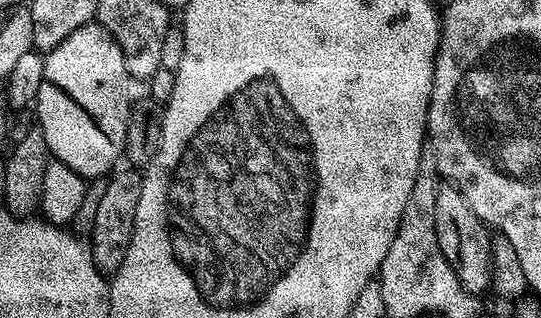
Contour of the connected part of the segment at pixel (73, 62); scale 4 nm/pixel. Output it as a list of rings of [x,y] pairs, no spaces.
[[[91,22],[80,26],[80,30],[68,34],[68,38],[60,42],[60,46],[45,53],[45,58],[46,80],[40,82],[36,101],[36,109],[38,108],[36,124],[48,142],[51,157],[61,164],[67,164],[83,178],[107,175],[115,167],[113,164],[117,162],[118,156],[120,160],[126,147],[126,127],[132,107],[132,99],[130,100],[132,77],[124,66],[124,54],[120,54],[120,46],[116,46],[112,34],[108,34],[108,30],[104,30],[101,24]]]

